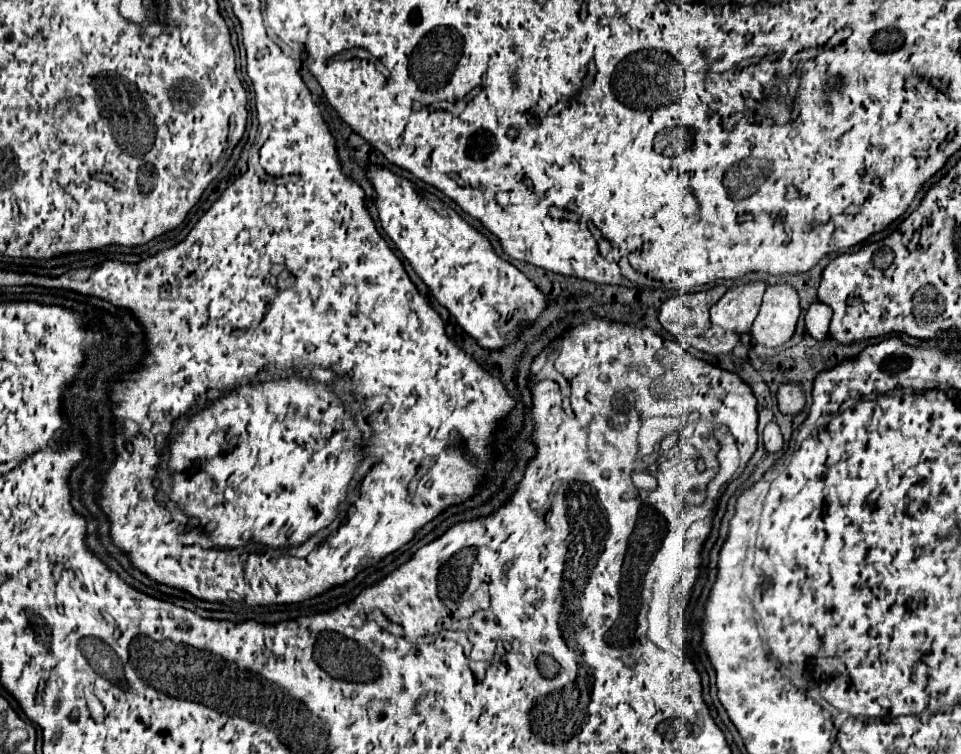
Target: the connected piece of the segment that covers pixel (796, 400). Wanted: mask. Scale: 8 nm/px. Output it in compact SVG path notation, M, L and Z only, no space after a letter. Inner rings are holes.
M782 384L776 390L776 398L778 398L778 410L786 416L798 416L804 408L806 408L806 396L804 390L796 384Z

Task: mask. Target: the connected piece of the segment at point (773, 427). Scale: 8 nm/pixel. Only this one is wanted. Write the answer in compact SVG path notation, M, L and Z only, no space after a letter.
M770 422L766 428L764 428L764 448L768 454L772 452L780 452L782 446L784 446L784 438L780 434L780 428L776 422Z

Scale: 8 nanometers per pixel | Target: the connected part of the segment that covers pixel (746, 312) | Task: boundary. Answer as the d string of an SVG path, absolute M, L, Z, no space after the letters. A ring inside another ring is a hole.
M762 282L740 284L728 290L712 306L712 312L710 312L712 324L736 334L748 334L752 330L754 318L760 312L764 290L766 286Z

